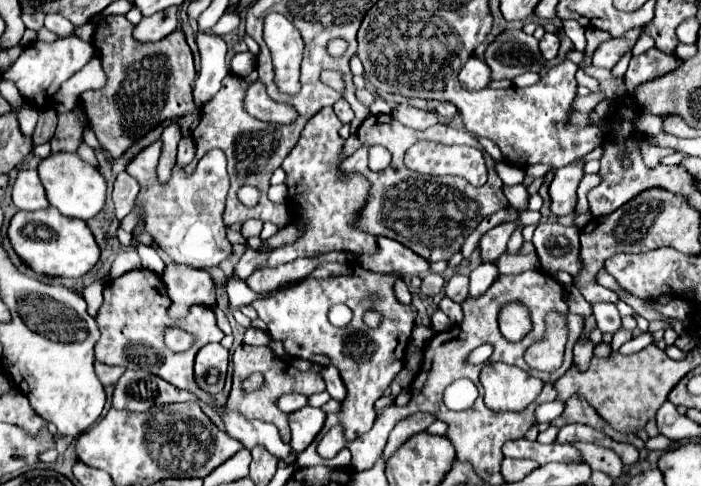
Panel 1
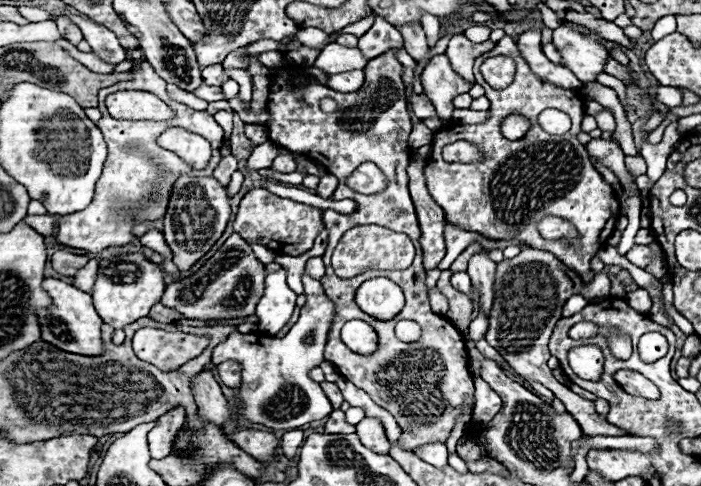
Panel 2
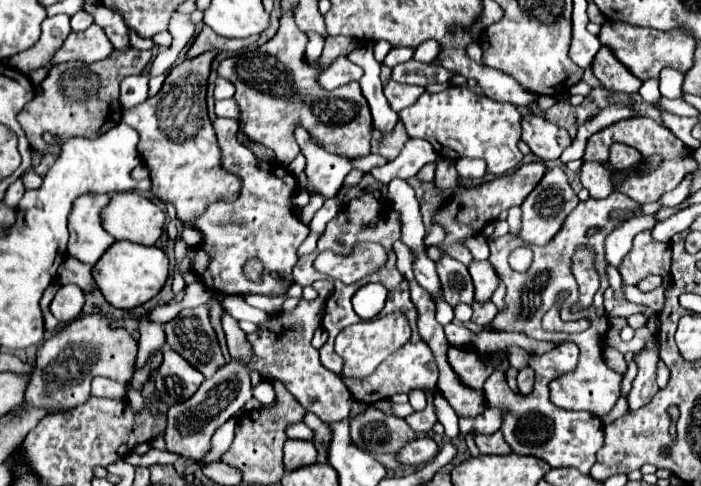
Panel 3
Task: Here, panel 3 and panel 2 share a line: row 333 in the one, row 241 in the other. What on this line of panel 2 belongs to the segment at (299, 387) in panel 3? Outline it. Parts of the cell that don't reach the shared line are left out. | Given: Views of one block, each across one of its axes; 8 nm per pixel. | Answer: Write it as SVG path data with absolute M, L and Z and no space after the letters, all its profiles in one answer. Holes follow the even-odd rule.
M252 188L240 202L238 212L234 216L234 230L252 242L258 242L274 252L300 256L308 252L324 228L322 210L316 206L306 206L302 202L294 202L290 198L280 198L270 194L264 188Z

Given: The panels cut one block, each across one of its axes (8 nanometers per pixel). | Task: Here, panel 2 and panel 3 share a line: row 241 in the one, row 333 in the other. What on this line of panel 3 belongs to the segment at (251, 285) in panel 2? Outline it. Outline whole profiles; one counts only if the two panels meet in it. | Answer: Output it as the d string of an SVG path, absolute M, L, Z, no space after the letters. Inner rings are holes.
M224 314L222 316L222 326L224 326L226 338L228 338L228 348L230 348L232 358L248 362L252 358L252 350L250 350L250 346L246 342L246 334L238 326L238 320L234 320L232 316Z

